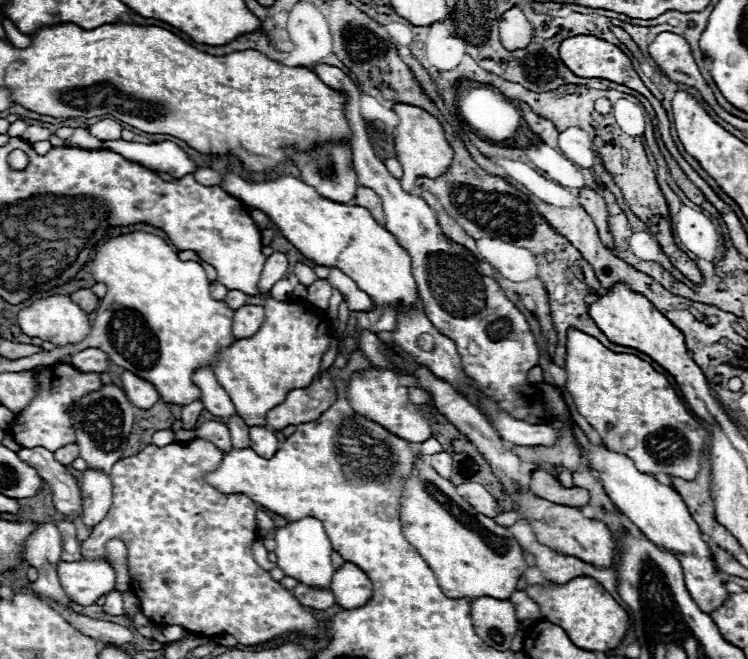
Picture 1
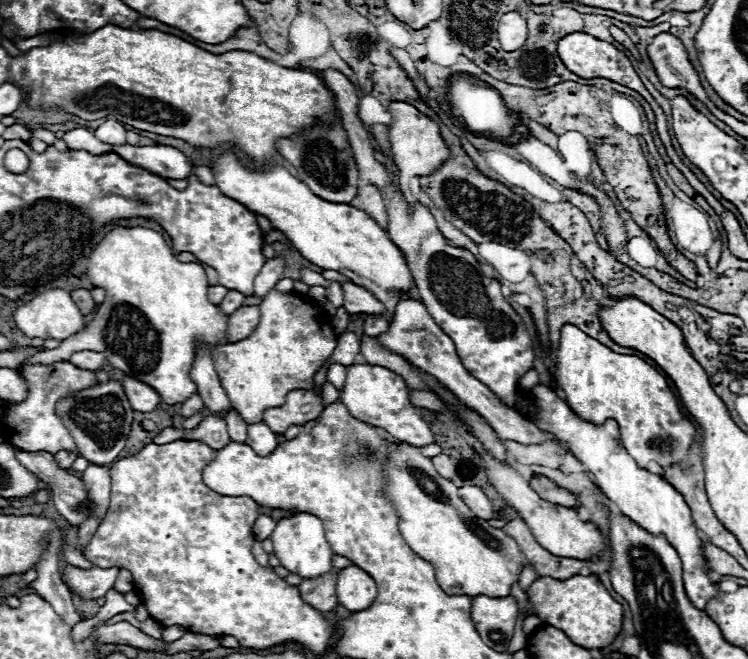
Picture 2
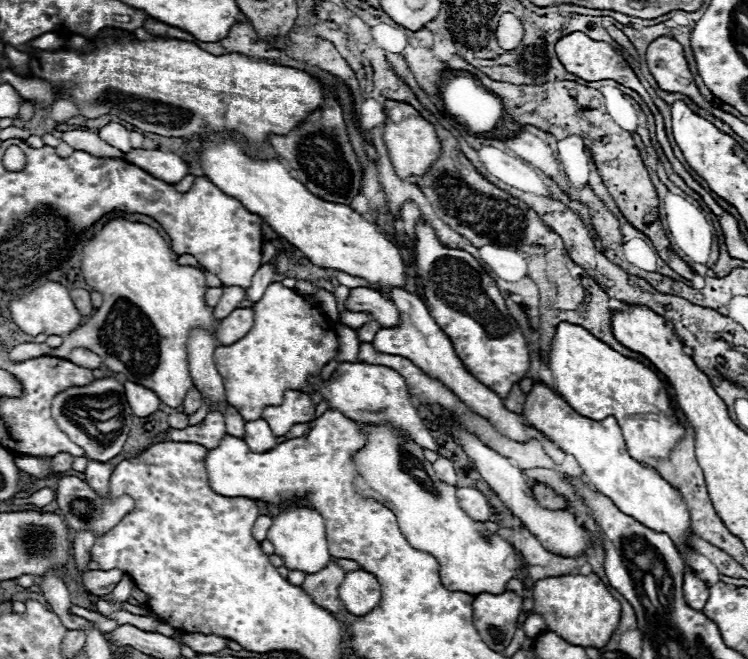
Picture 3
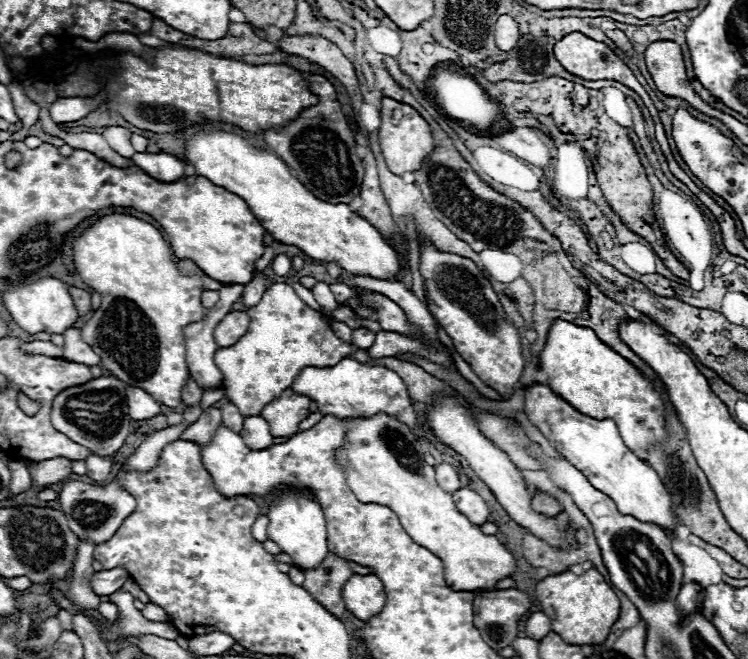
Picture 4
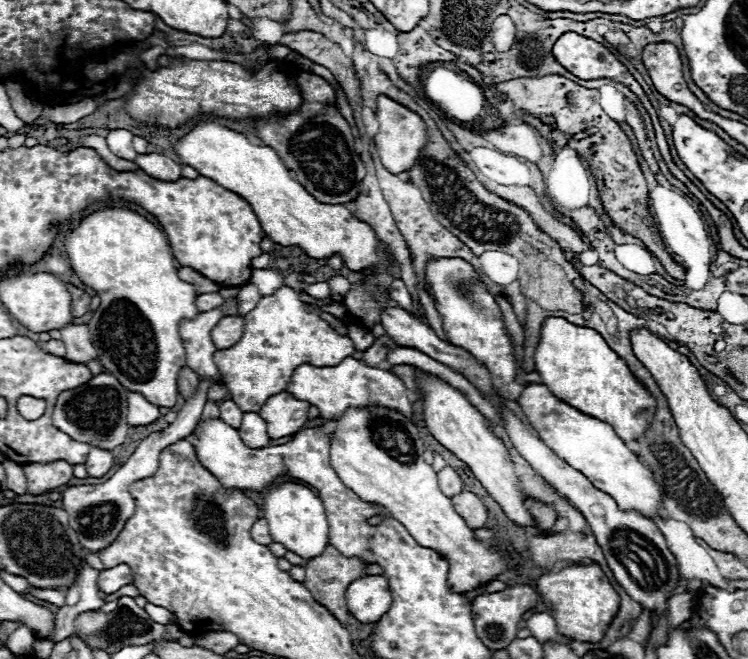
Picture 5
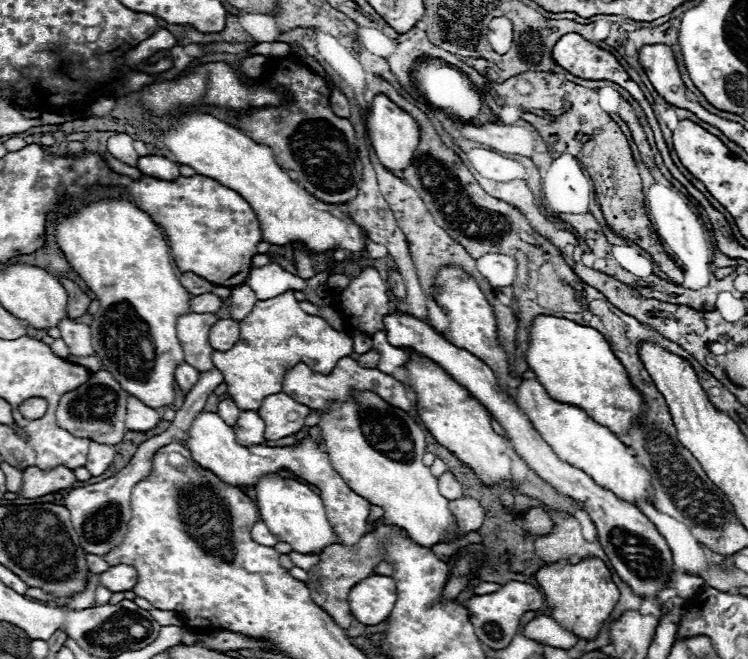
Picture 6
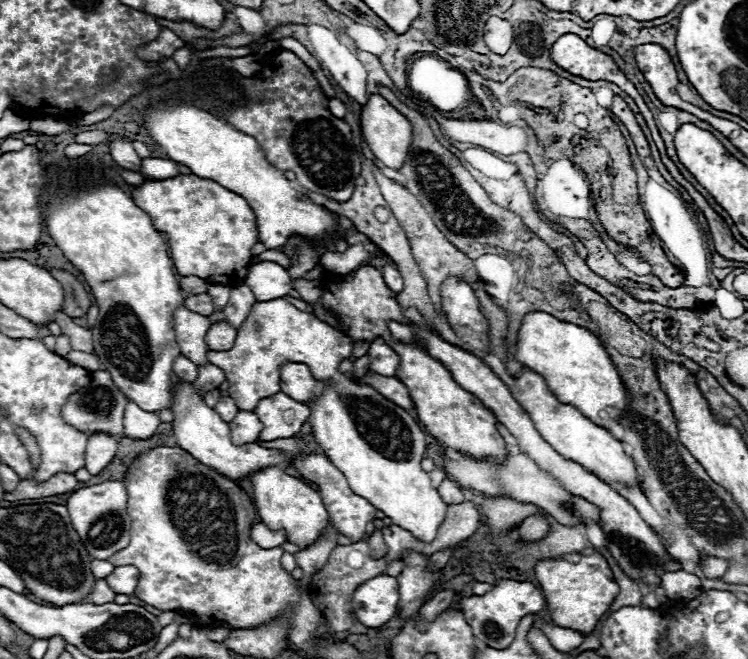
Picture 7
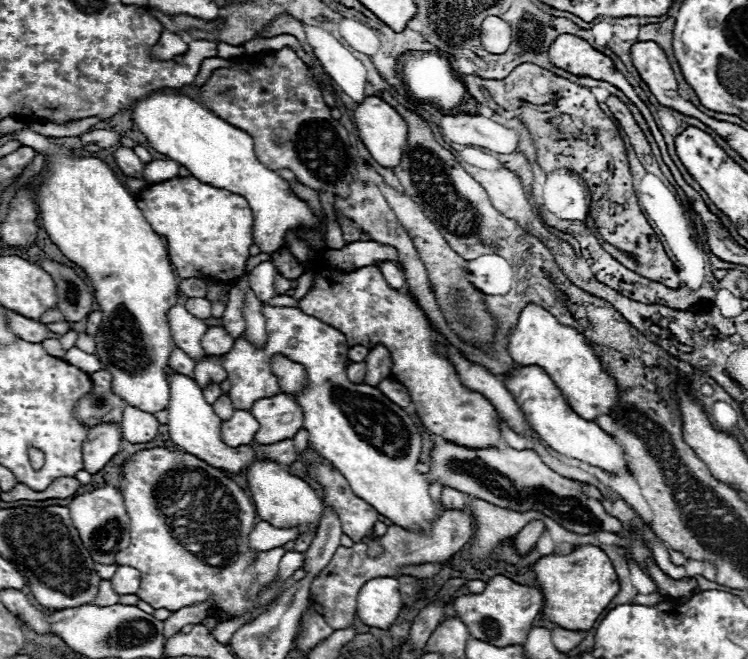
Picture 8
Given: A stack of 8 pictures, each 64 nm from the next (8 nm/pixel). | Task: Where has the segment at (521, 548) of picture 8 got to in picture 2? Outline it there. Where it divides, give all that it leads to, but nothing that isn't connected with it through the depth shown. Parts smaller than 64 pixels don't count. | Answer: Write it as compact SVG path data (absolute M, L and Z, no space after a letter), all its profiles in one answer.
M534 476L530 480L530 488L536 490L538 496L544 498L546 502L552 502L552 504L558 504L558 506L566 506L566 508L576 506L576 498L570 492L558 488L554 482L550 482L544 476Z

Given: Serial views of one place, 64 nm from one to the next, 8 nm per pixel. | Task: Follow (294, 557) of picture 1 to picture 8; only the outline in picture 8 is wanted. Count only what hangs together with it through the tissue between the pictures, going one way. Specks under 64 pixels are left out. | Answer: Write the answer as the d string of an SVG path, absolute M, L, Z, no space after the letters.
M272 460L252 462L246 468L246 480L248 480L254 506L264 522L270 522L272 526L280 526L280 528L294 528L294 526L308 526L308 524L318 526L324 510L322 500L310 488L308 482L292 476L278 462L272 462Z

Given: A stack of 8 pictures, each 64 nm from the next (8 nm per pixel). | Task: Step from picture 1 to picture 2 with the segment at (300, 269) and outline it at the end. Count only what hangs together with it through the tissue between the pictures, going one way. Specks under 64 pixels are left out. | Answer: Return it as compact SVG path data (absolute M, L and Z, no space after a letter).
M302 270L302 282L308 284L308 286L324 286L324 288L330 288L330 282L322 274L316 274L312 270Z

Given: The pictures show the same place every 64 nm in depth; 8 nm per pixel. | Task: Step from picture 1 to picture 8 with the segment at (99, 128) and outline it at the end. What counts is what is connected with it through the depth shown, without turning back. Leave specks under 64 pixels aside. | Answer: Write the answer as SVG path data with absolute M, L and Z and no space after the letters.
M118 146L114 156L116 156L116 162L126 176L130 176L130 178L142 178L144 176L144 162L140 162L140 158L130 148Z

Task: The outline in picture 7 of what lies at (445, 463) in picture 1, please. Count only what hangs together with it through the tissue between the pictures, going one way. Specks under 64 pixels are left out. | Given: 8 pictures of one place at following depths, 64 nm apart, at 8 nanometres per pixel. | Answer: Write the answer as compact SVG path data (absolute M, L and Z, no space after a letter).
M444 478L444 482L442 482L442 486L438 488L438 492L440 492L440 496L444 498L446 504L452 504L452 502L464 502L464 500L466 500L464 494L462 494L462 490L460 490L460 486L454 484L454 482L448 480L448 478Z

